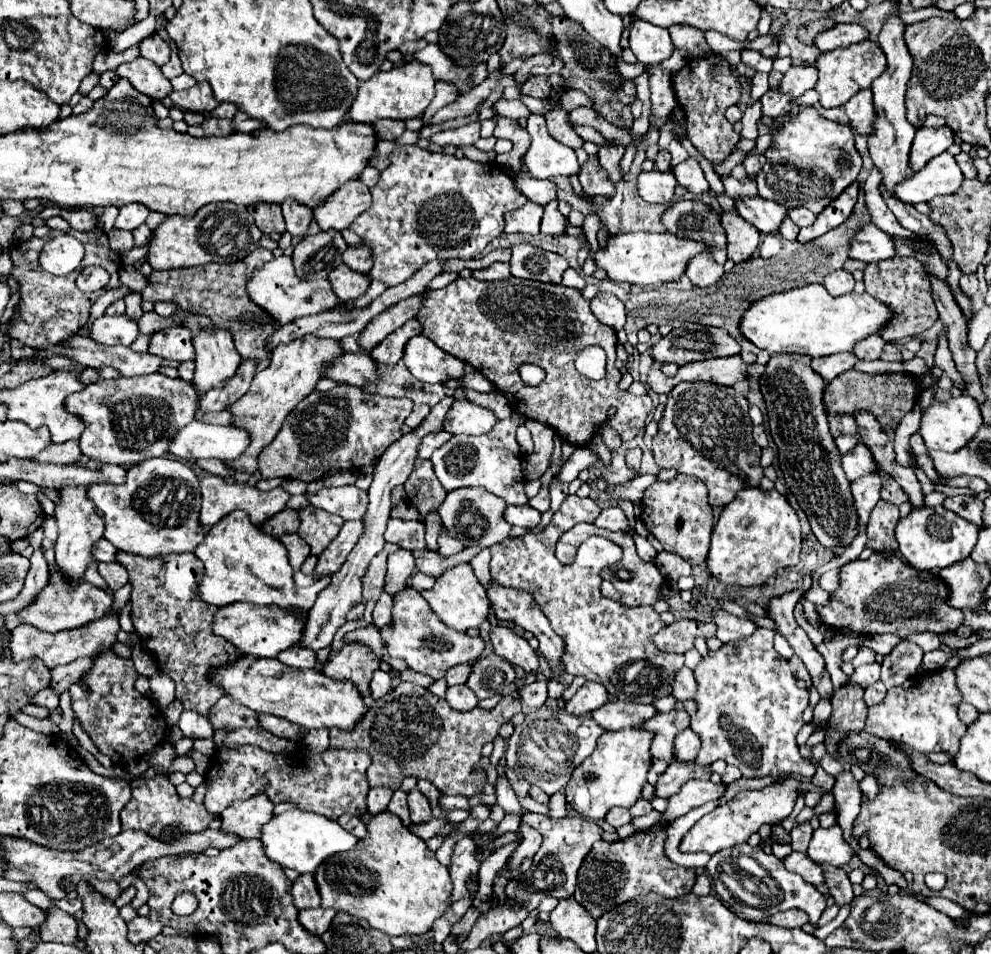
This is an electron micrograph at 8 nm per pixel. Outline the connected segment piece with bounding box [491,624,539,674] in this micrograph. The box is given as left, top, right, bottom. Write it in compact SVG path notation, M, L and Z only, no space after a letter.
M493 626L491 628L491 644L497 656L505 658L509 664L523 668L525 672L539 674L539 658L537 652L529 646L527 640L519 638L515 632L511 632L505 626Z

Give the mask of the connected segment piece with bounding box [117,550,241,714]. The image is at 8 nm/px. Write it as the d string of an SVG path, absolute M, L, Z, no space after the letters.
M117 550L117 562L125 566L129 572L129 582L133 586L131 620L133 620L135 630L139 632L141 642L155 658L159 670L163 670L175 680L177 698L181 700L183 708L195 710L199 714L207 714L211 706L221 698L223 690L217 686L211 686L211 682L205 678L205 672L209 672L209 666L229 664L237 660L241 654L235 652L235 648L231 648L227 640L219 640L219 636L211 636L211 616L217 612L217 608L211 608L211 604L203 604L203 600L199 600L199 594L195 592L197 576L201 576L203 566L199 564L199 560L195 560L195 554L167 554L167 556L143 558L143 556L135 556L129 552L119 552L119 550Z

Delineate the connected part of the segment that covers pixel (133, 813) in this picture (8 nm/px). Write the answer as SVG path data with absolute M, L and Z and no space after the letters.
M155 774L153 778L131 780L129 786L131 786L131 800L125 804L121 812L123 830L143 830L149 836L155 836L163 842L171 842L175 840L175 836L205 830L207 824L217 818L217 816L211 816L203 808L203 804L195 804L191 798L179 798L175 794L175 786L163 774Z

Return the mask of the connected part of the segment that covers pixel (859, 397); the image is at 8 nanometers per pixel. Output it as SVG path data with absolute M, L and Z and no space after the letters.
M847 370L843 376L837 376L833 382L827 384L825 390L825 408L827 412L849 412L855 414L855 410L869 410L875 414L875 418L883 424L883 428L893 430L897 428L903 414L907 414L915 402L919 400L921 388L913 380L911 374L859 374L855 370Z

